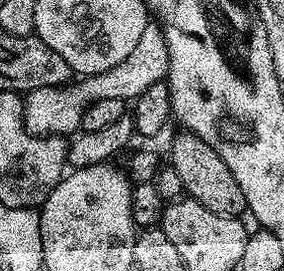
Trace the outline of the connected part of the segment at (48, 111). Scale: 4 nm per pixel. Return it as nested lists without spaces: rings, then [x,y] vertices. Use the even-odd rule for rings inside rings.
[[[149,23],[146,31],[142,31],[142,39],[138,39],[138,44],[130,50],[130,55],[126,55],[122,63],[114,63],[110,71],[81,76],[73,85],[65,83],[54,87],[38,87],[23,94],[24,129],[33,137],[75,134],[80,129],[84,112],[95,101],[122,99],[126,103],[135,102],[136,97],[146,91],[146,87],[154,87],[154,83],[165,80],[167,75],[168,48],[164,30],[159,24]]]

